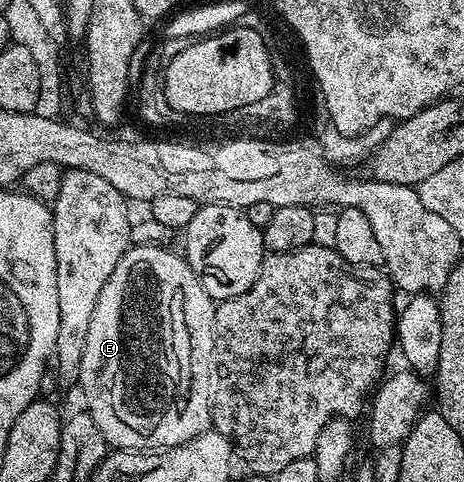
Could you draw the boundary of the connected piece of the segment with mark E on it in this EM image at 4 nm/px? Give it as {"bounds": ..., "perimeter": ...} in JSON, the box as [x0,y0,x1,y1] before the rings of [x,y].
{"bounds":[78,246,216,449],"perimeter":[[[129,246],[124,256],[114,265],[114,273],[110,273],[110,281],[102,285],[102,293],[98,293],[98,305],[94,305],[94,317],[90,317],[90,333],[86,337],[86,349],[82,353],[80,378],[78,387],[84,390],[84,403],[88,415],[94,417],[94,425],[102,429],[102,437],[106,437],[109,448],[131,449],[167,449],[177,447],[212,427],[212,384],[214,382],[214,356],[216,354],[216,338],[214,337],[214,317],[216,315],[188,315],[184,309],[184,291],[170,289],[176,287],[180,275],[189,275],[188,260],[183,254],[167,251],[164,247]]]}

